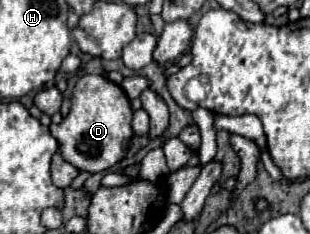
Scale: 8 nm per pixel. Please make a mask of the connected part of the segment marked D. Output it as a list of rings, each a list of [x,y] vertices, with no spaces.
[[[84,75],[76,81],[72,91],[72,107],[60,125],[50,125],[50,133],[60,141],[64,161],[78,171],[100,173],[114,167],[126,155],[126,147],[134,137],[132,109],[126,93],[120,85],[108,81],[102,75]]]

